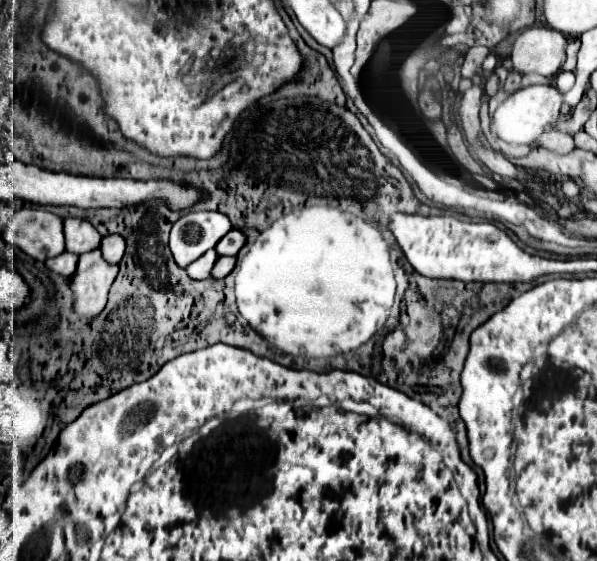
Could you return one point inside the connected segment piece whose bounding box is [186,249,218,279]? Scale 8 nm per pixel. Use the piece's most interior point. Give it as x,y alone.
200,269

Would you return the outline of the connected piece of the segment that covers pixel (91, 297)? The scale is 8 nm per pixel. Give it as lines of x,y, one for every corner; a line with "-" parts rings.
100,249
80,255
78,269
68,281
74,295
72,311
80,317
96,317
108,301
108,291
116,275
118,265
108,265
102,259

